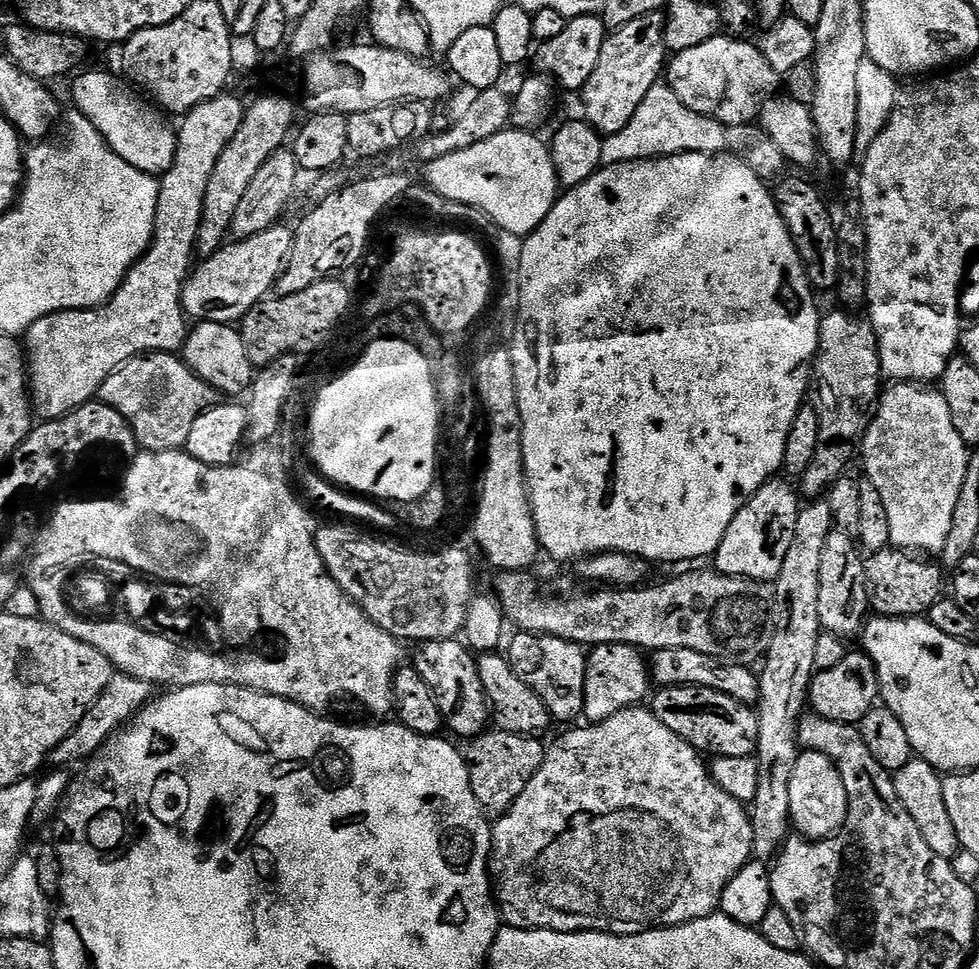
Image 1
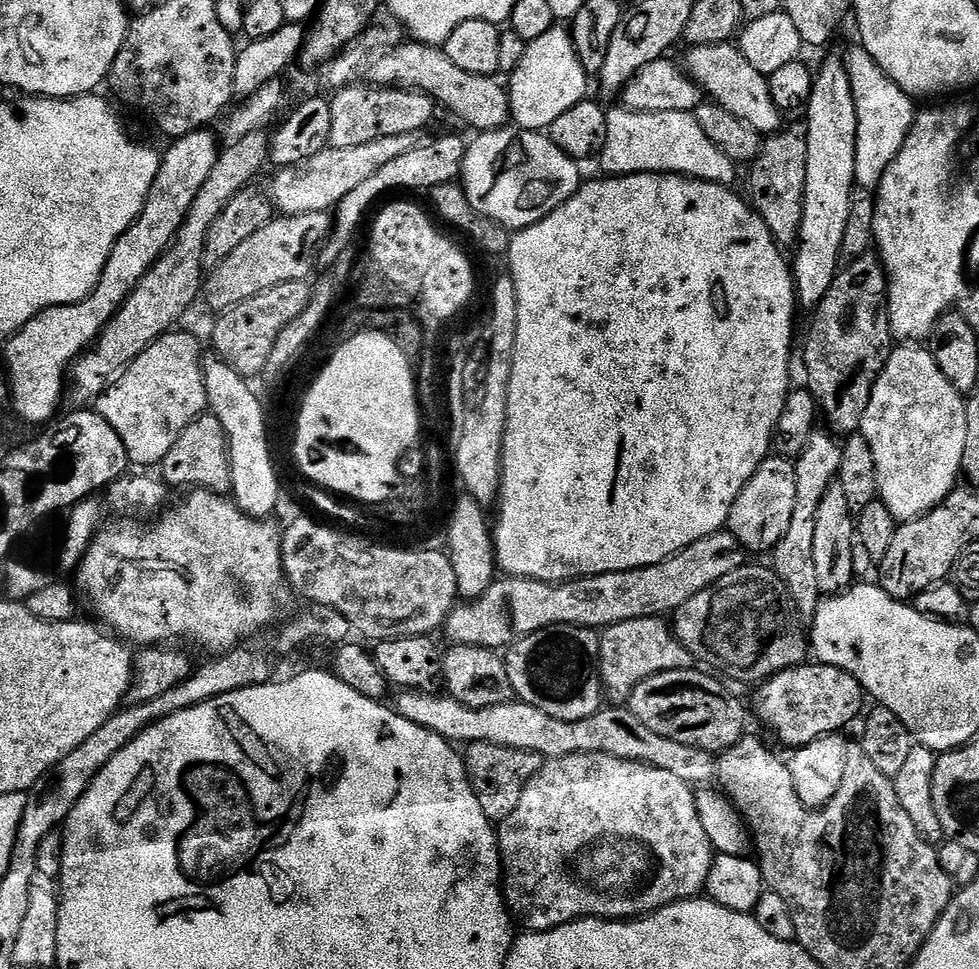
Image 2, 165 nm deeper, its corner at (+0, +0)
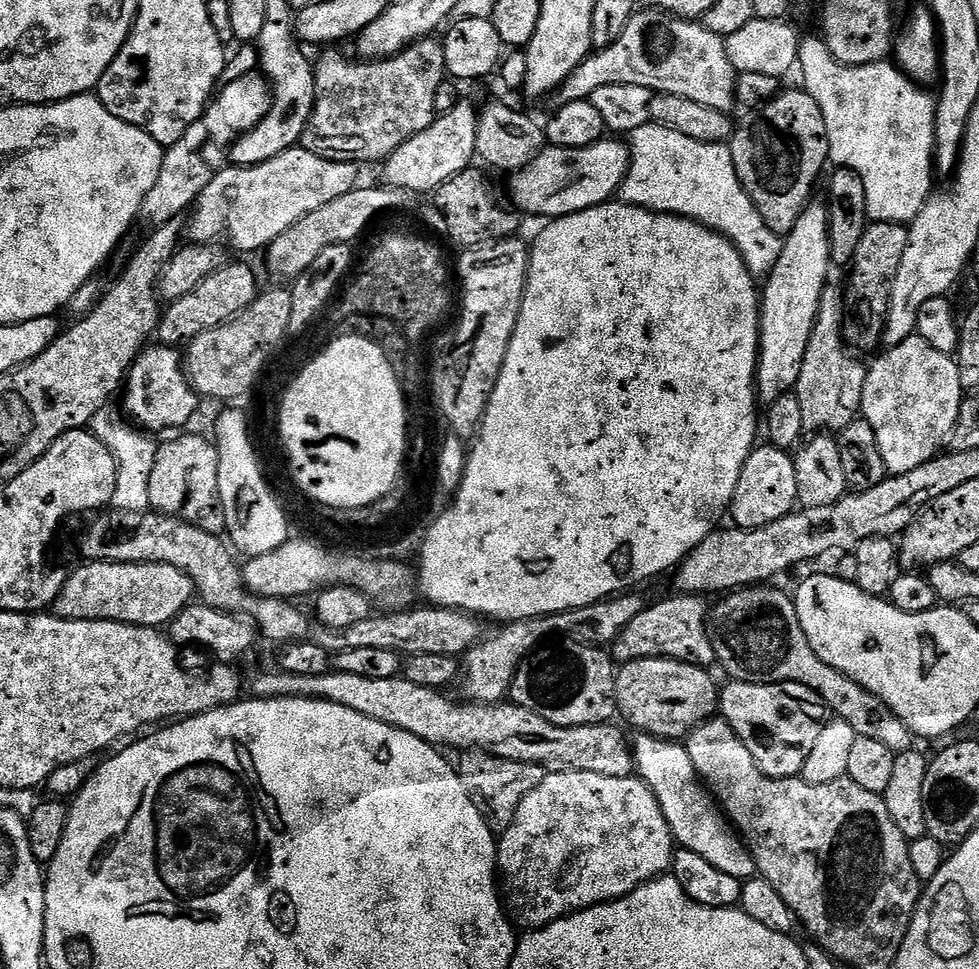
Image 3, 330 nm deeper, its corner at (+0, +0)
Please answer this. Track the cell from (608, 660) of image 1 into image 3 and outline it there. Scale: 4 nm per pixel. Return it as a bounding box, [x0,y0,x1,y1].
[610,594,716,669]

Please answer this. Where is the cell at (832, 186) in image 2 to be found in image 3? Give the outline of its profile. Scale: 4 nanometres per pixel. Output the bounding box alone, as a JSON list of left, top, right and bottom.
[756,203,833,406]

